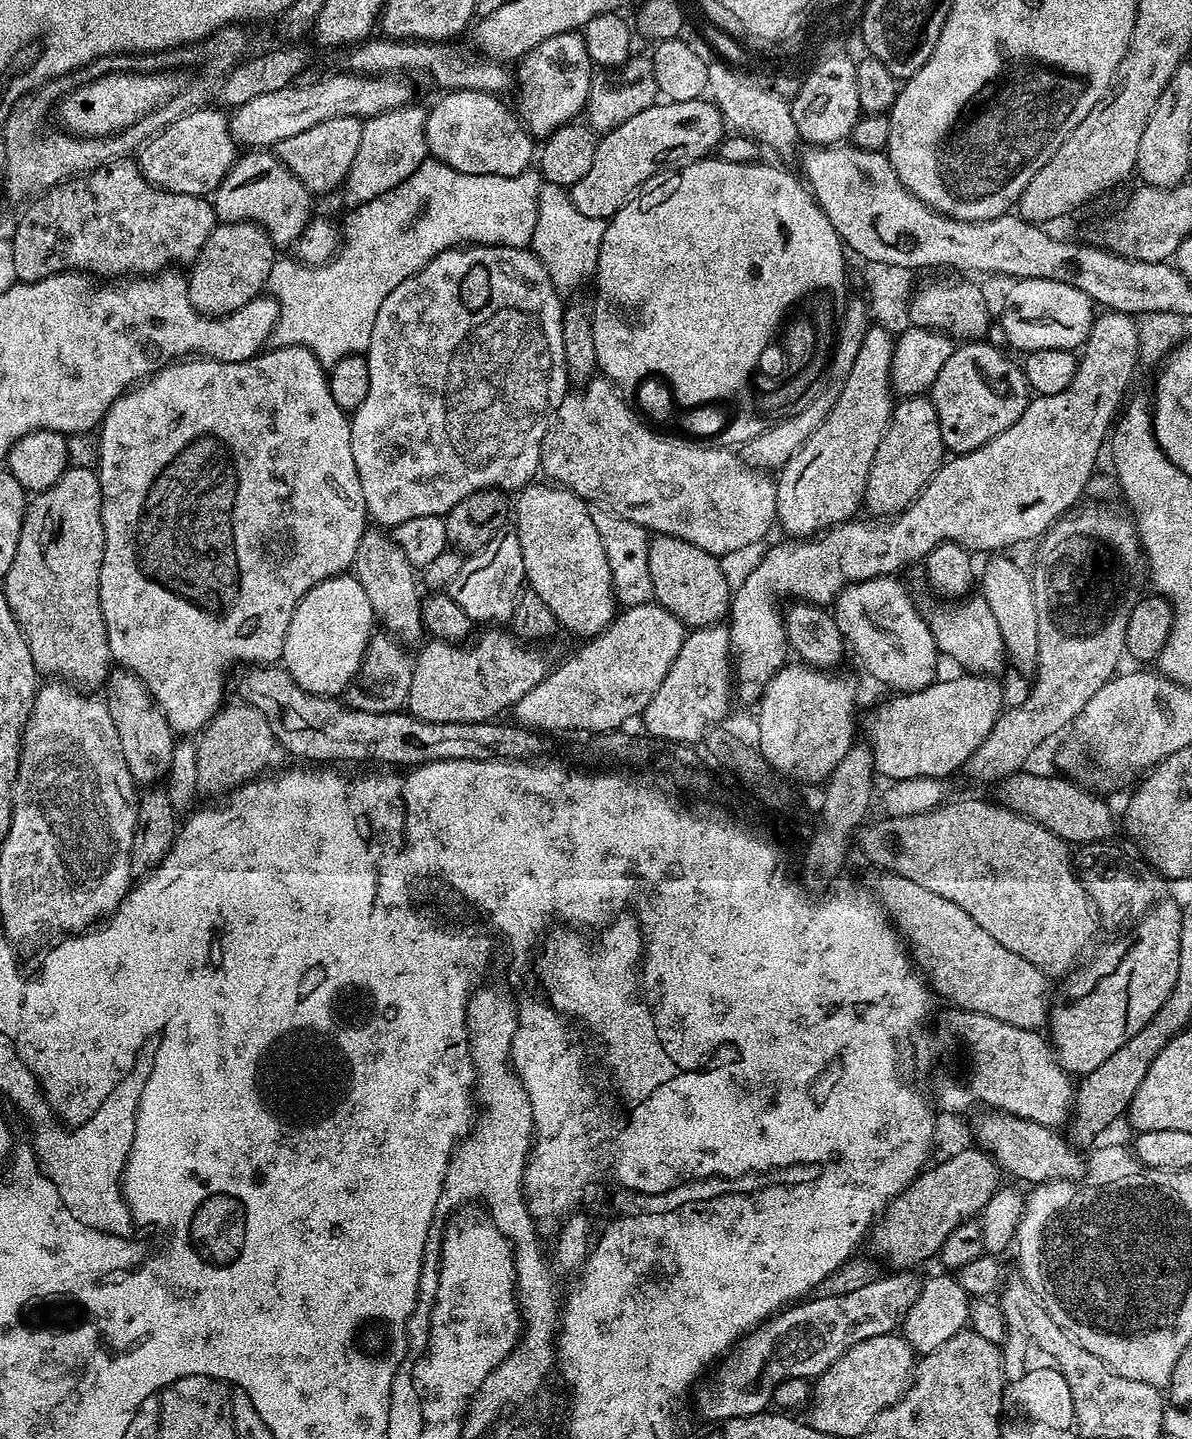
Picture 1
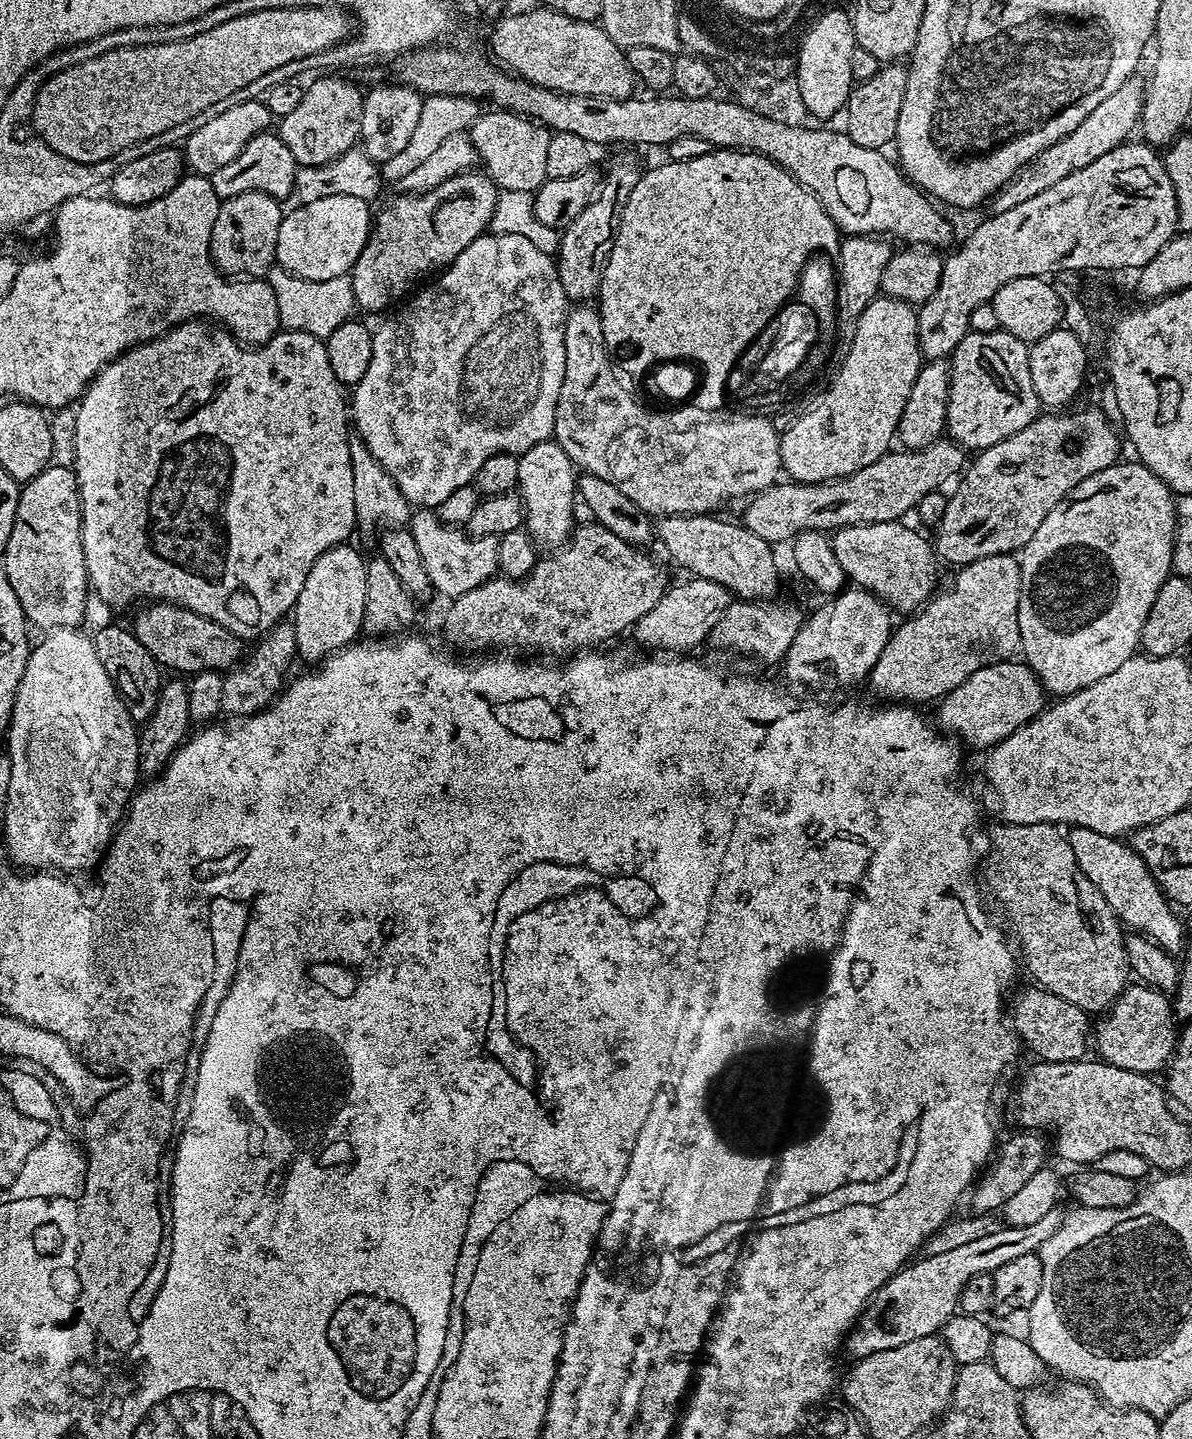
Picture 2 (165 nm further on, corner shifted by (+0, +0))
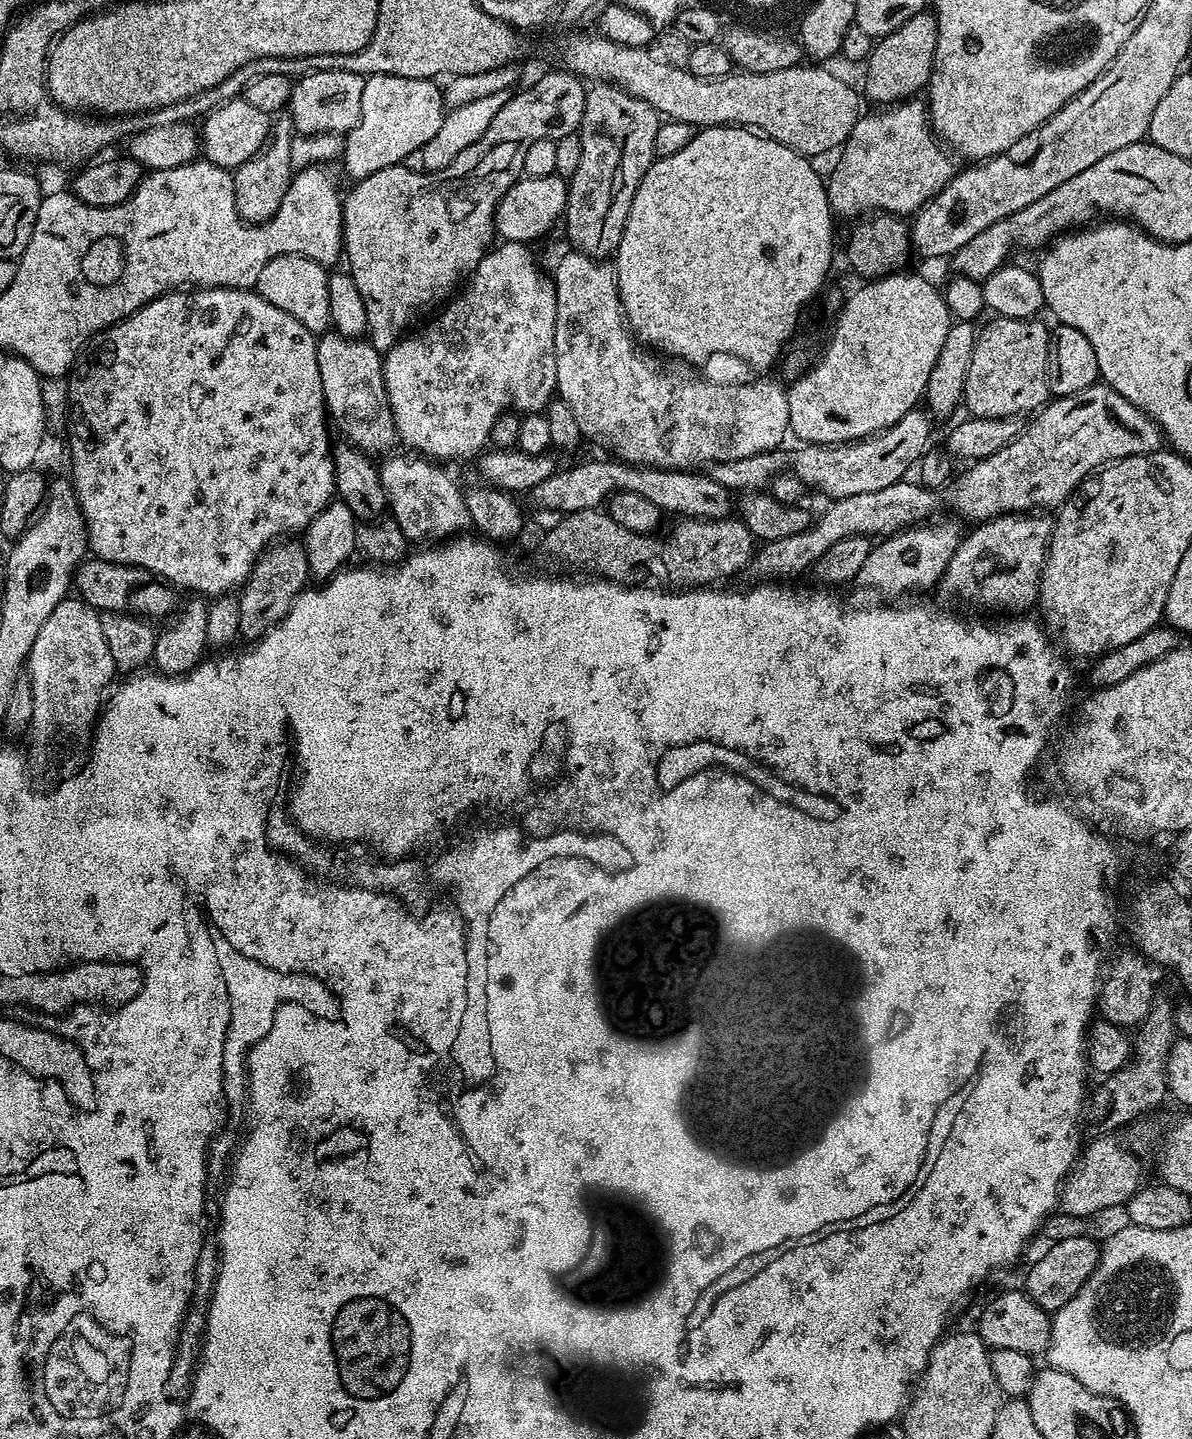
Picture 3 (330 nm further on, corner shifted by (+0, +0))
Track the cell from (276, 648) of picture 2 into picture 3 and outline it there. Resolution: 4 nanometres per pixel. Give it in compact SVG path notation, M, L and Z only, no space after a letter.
M280 540L265 549L255 562L248 579L241 587L239 599L239 635L254 642L280 623L297 594L302 592L310 580L309 562L303 543L296 540Z

